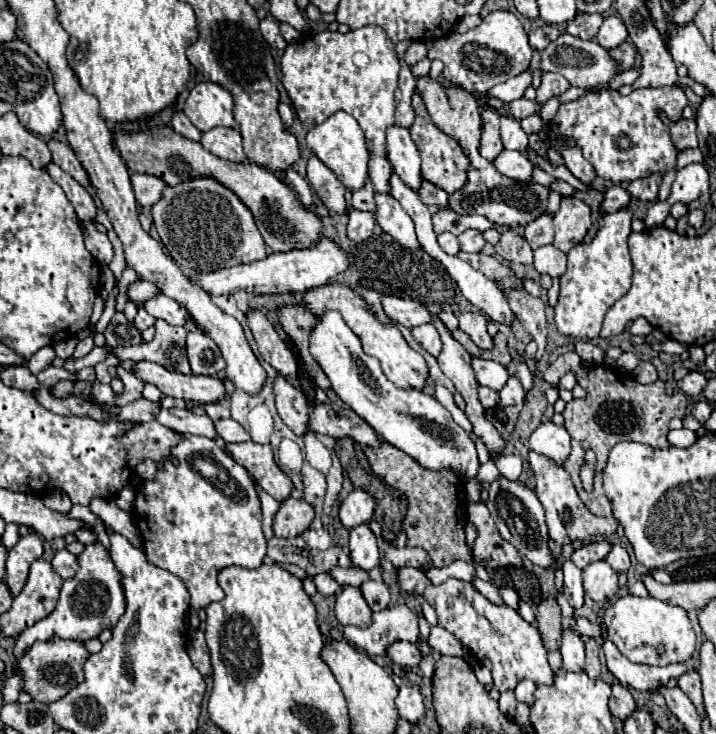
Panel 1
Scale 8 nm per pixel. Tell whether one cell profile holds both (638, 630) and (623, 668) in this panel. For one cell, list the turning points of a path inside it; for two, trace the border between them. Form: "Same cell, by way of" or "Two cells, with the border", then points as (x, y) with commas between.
Two cells, with the border (608, 639), (616, 645), (616, 648), (630, 662), (661, 667), (680, 662), (690, 663)

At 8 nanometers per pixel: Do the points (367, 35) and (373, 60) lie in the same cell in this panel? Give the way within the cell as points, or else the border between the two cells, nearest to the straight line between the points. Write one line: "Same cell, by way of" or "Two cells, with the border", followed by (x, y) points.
Same cell, by way of (372, 47)

